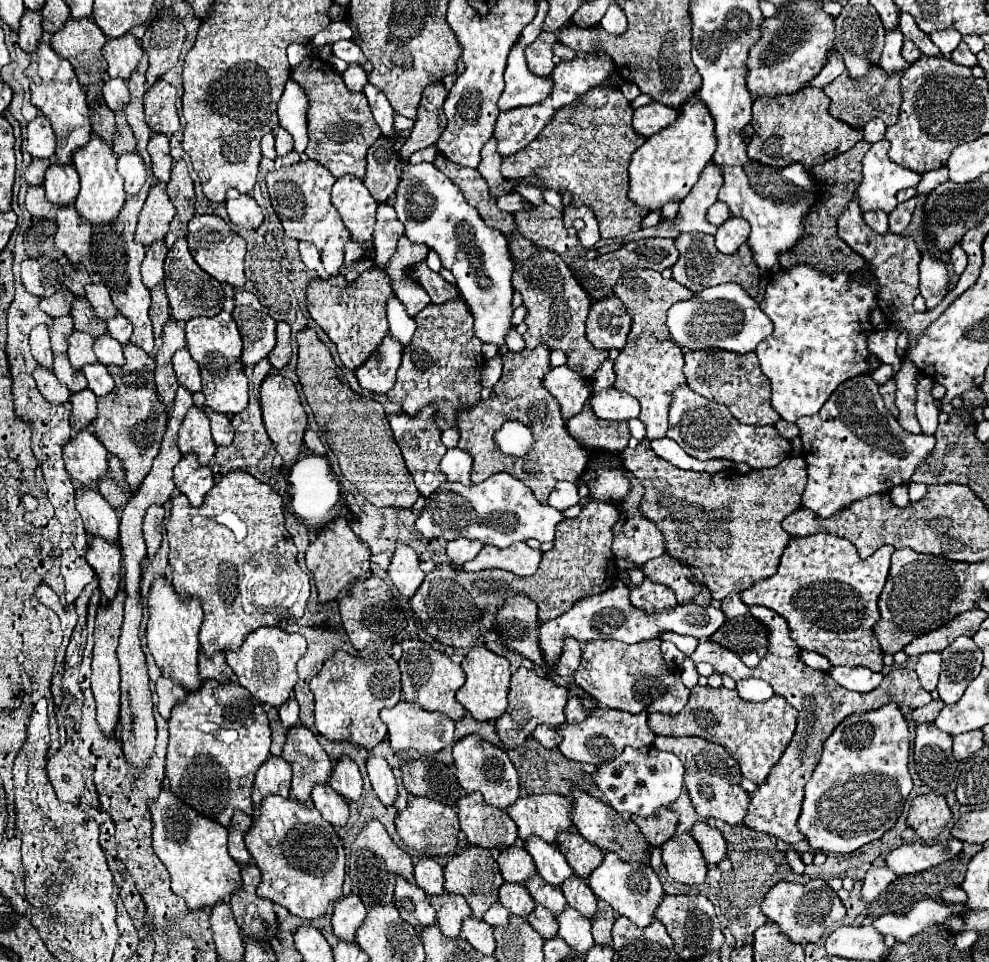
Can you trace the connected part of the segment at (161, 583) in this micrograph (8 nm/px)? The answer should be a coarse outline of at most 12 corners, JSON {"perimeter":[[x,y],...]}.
{"perimeter":[[155,576],[147,648],[185,690],[199,688],[201,602]]}

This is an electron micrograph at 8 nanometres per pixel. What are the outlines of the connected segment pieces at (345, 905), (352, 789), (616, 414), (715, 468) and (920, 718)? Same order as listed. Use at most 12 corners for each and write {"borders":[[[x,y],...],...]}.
{"borders":[[[357,894],[343,896],[331,918],[333,934],[353,942],[367,908]],[[341,756],[329,786],[345,800],[359,800],[363,780],[357,764]],[[617,388],[593,392],[591,410],[605,420],[637,418],[639,402]],[[669,438],[651,442],[659,458],[681,470],[717,474],[728,460],[701,462]],[[931,700],[929,704],[913,710],[913,720],[935,722],[945,704],[943,700]]]}

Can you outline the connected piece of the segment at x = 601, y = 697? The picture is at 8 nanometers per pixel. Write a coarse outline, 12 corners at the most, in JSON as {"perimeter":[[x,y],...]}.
{"perimeter":[[661,640],[583,644],[573,674],[609,708],[677,714],[691,692]]}

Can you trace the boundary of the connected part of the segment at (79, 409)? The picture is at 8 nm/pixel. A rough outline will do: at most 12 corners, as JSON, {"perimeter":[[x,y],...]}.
{"perimeter":[[89,388],[71,394],[71,430],[89,428],[97,396]]}

